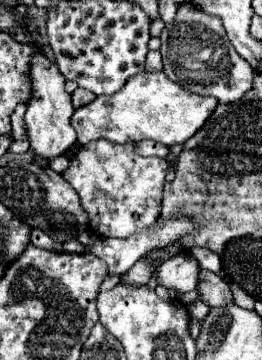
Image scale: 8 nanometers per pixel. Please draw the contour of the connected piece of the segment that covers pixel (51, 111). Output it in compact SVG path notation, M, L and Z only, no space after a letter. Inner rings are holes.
M42 52L32 54L30 60L30 88L32 88L32 96L28 100L28 110L24 116L24 122L28 126L28 134L30 134L30 148L36 156L40 158L54 158L54 156L62 156L66 154L72 144L76 142L76 132L70 124L72 118L72 96L66 92L64 88L64 76L60 76L56 64L52 60L48 60Z

